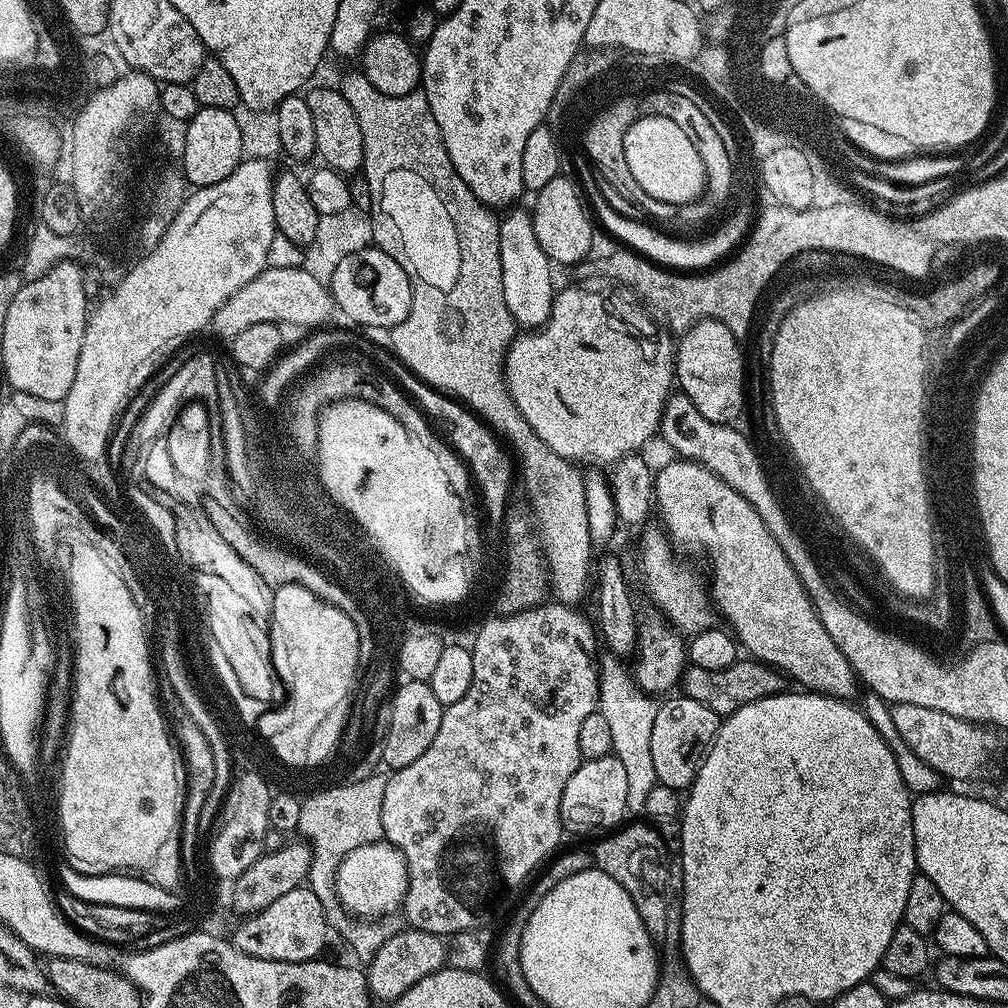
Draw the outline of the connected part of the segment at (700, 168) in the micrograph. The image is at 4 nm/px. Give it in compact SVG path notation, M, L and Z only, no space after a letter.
M637 115L636 120L629 124L624 135L626 150L626 166L630 166L630 174L634 174L634 182L650 198L658 198L671 204L689 204L704 194L704 166L684 131L677 127L669 118Z

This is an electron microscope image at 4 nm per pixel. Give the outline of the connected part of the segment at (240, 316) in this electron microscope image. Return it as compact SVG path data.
M301 267L264 268L242 290L238 290L214 314L210 332L221 336L225 342L231 342L236 335L259 323L274 323L279 326L297 324L300 328L316 330L331 318L334 313L334 301L329 285L323 284Z

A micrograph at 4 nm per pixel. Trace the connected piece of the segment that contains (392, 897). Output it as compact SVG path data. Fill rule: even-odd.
M385 840L367 843L344 856L336 875L336 897L339 905L359 919L376 920L403 907L408 893L408 867L405 856Z

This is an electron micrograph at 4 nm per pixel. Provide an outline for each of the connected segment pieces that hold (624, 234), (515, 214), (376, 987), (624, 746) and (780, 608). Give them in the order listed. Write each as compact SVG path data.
M580 159L576 170L581 191L585 197L588 197L589 205L593 215L598 216L601 224L616 238L624 242L625 247L636 252L637 255L643 256L645 259L651 260L670 270L683 272L701 272L711 267L715 267L724 259L727 259L736 248L747 239L748 233L751 231L752 214L749 214L749 206L742 202L736 207L732 215L730 215L726 223L720 225L712 234L704 237L702 240L680 240L672 236L668 236L642 222L638 222L632 218L626 218L610 206L607 198L600 192L597 175L594 173L592 166L587 159Z
M513 207L499 217L502 298L506 298L506 306L521 329L539 330L543 328L552 313L553 265L550 263L548 255L542 250L542 246L538 246L531 211L527 207L520 207Z
M405 927L405 932L393 931L386 942L367 961L368 995L373 1001L391 1002L406 994L410 986L422 982L430 974L448 963L448 945L445 937L435 936L417 928Z
M606 654L598 662L599 702L597 711L605 715L609 729L613 732L614 755L622 762L626 771L626 804L629 815L642 814L648 794L657 785L658 778L654 769L654 758L651 757L651 731L657 718L659 703L649 693L644 693L635 684L635 677L629 672L627 665L617 657Z
M672 458L661 472L659 469L655 473L654 508L657 513L660 511L659 523L677 553L701 552L708 556L712 563L711 603L725 620L723 623L730 629L739 647L743 651L745 648L748 651L745 653L751 659L771 664L776 671L783 672L789 681L797 680L801 689L821 692L823 696L835 696L837 700L853 699L852 695L858 687L855 670L822 626L798 574L791 568L778 542L770 536L762 518L742 494L738 494L737 490L728 486L723 478L716 476L704 464Z

